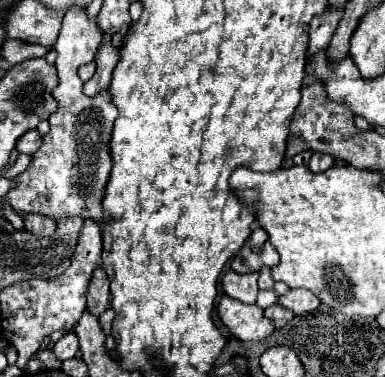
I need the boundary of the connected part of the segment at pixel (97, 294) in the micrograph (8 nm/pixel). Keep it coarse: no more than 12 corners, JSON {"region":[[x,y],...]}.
{"region":[[95,269],[87,309],[99,317],[109,307],[109,279]]}

